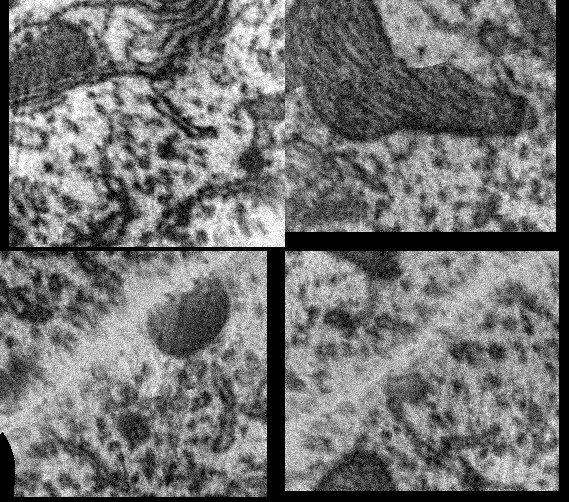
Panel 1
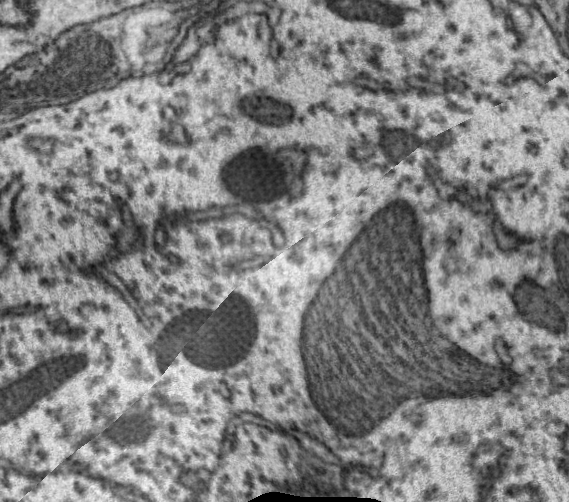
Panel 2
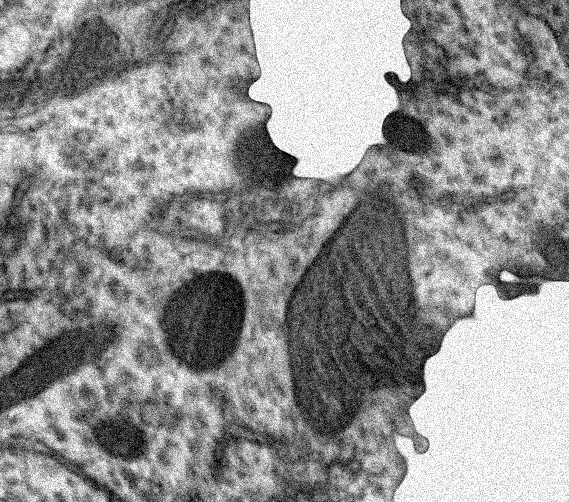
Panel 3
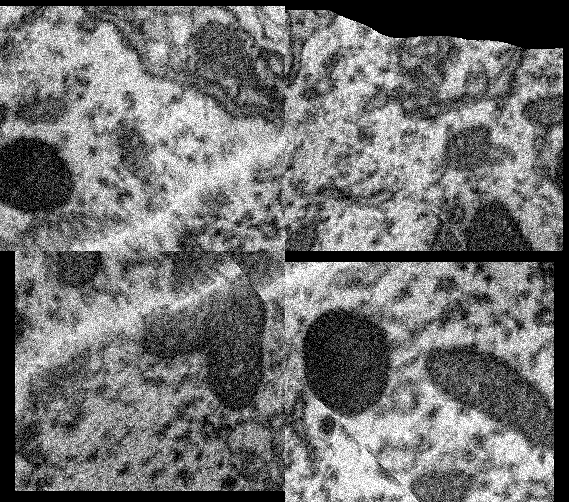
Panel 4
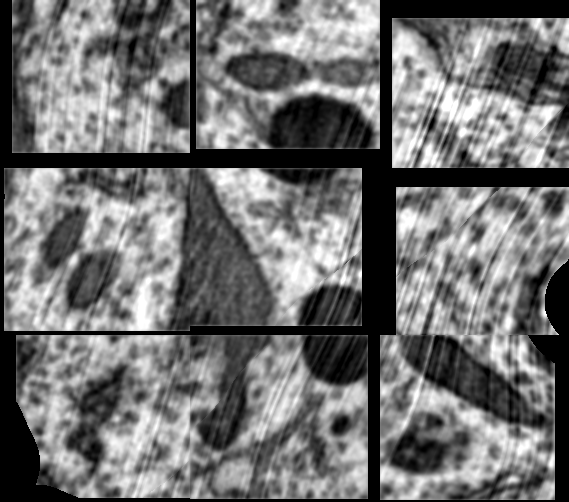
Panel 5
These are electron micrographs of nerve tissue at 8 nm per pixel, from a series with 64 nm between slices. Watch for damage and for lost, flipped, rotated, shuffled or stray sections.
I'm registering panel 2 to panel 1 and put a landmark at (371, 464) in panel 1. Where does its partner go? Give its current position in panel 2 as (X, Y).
(398, 226)

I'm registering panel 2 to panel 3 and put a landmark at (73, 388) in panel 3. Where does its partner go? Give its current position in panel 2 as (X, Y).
(59, 406)

